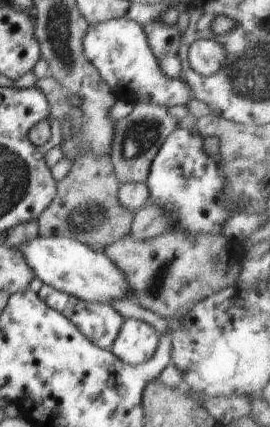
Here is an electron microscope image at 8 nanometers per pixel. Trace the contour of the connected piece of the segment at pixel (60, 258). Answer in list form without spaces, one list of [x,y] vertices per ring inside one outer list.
[[[40,235],[28,239],[17,248],[27,266],[43,285],[51,285],[58,291],[92,303],[110,303],[121,297],[130,297],[124,276],[103,254],[94,251],[78,240],[63,235]]]

